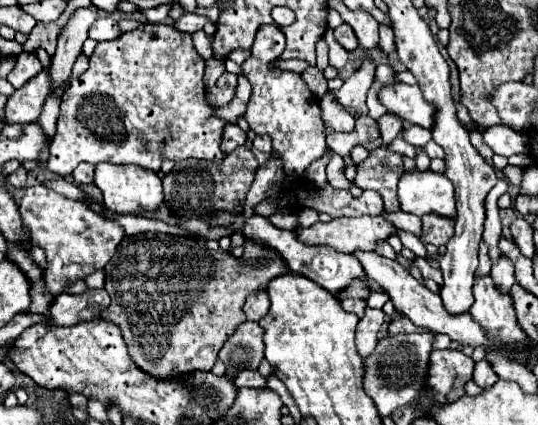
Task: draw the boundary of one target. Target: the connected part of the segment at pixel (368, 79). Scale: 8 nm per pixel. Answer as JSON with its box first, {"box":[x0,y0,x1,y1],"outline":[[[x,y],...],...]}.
{"box":[328,57,376,115],"outline":[[[364,57],[364,63],[362,67],[352,73],[344,85],[336,91],[328,91],[330,95],[334,95],[342,105],[348,105],[348,107],[354,107],[358,115],[362,113],[368,113],[366,109],[366,93],[374,81],[374,71],[376,71],[376,63],[372,57]]]}

